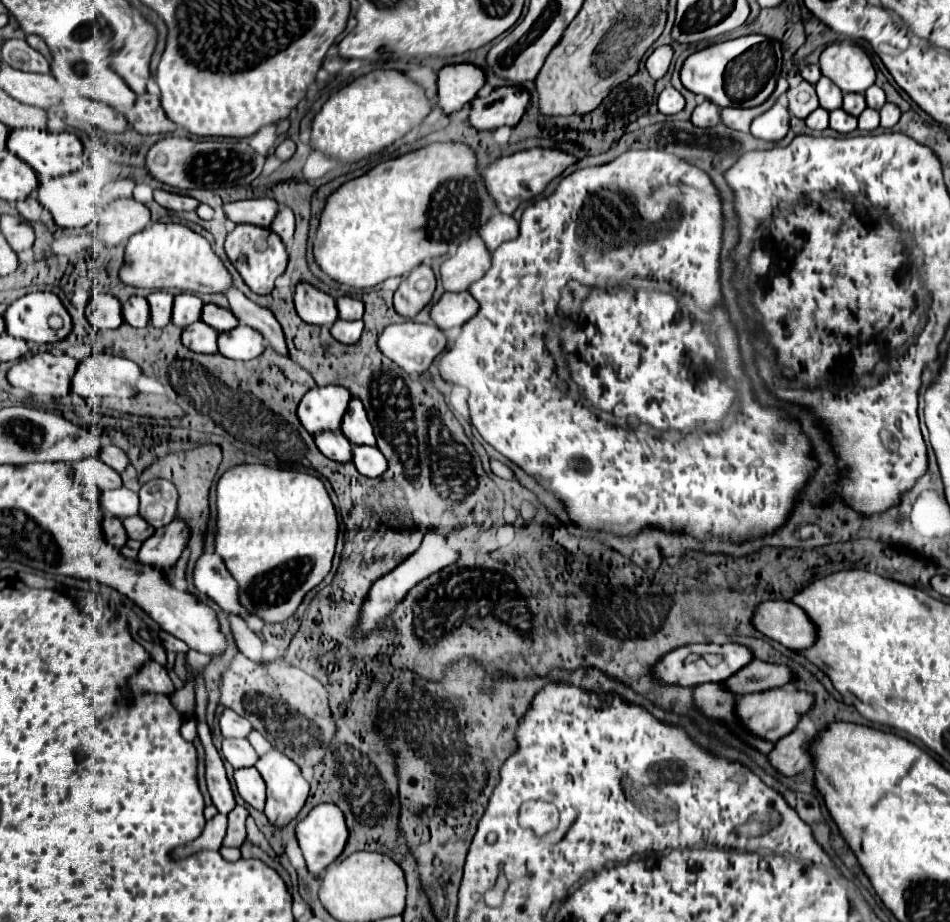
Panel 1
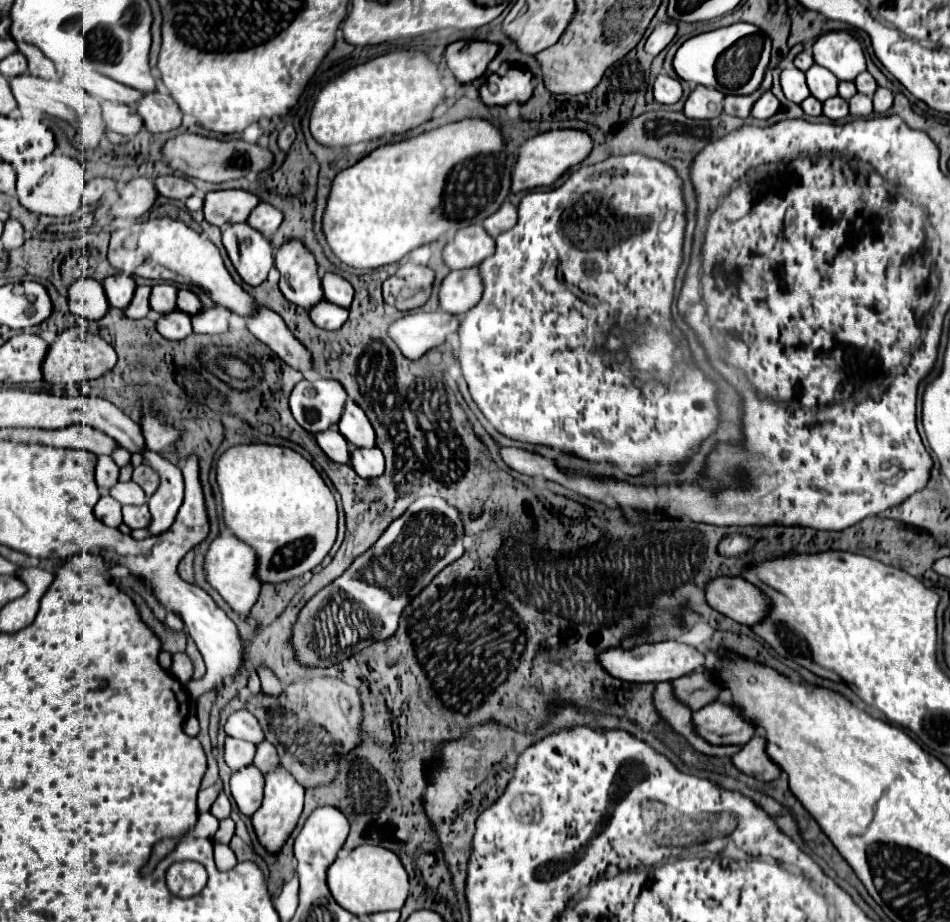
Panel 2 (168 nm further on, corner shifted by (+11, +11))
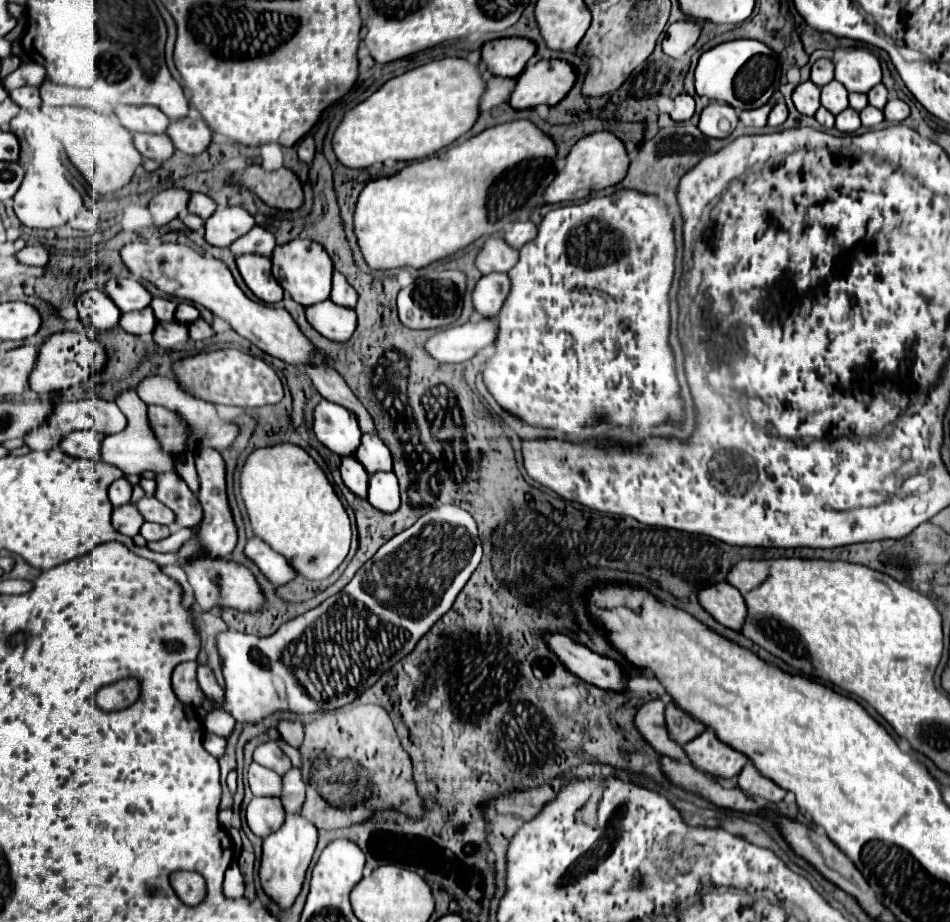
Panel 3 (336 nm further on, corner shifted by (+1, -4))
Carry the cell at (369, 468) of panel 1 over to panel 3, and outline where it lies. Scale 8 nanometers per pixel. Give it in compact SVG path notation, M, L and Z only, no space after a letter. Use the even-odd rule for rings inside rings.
M376 472L370 476L368 502L382 512L394 512L400 506L398 480L394 472Z

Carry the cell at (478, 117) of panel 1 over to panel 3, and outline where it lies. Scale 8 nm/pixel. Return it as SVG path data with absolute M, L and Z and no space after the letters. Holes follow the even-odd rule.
M538 60L516 76L516 86L508 104L514 110L530 110L538 104L554 106L572 88L576 74L570 64L562 60Z

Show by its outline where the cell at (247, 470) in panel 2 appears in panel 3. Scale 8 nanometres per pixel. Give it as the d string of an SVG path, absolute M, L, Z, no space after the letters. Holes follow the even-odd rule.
M278 444L272 448L254 450L240 472L240 494L248 512L248 520L254 536L266 540L270 548L280 552L296 574L306 580L324 580L328 578L348 556L350 550L350 520L348 514L338 500L332 484L328 482L322 468L298 446L294 444Z

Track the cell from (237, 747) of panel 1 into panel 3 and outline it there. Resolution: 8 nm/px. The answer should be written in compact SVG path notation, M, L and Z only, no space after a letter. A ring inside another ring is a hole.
M256 762L248 768L248 784L254 796L280 796L280 776Z

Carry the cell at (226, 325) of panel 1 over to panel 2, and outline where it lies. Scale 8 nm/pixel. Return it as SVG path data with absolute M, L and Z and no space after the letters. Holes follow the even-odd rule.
M180 289L180 291L178 291L178 299L176 299L176 307L178 307L180 311L188 313L188 315L194 315L194 313L198 313L198 311L202 309L202 303L200 303L200 299L198 299L192 291Z

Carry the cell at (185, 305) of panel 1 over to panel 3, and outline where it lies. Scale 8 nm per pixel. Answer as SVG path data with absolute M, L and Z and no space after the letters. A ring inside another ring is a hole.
M154 298L152 300L152 310L154 310L154 316L156 320L160 322L170 322L174 320L174 312L176 312L176 302L174 300L166 300L166 298Z

